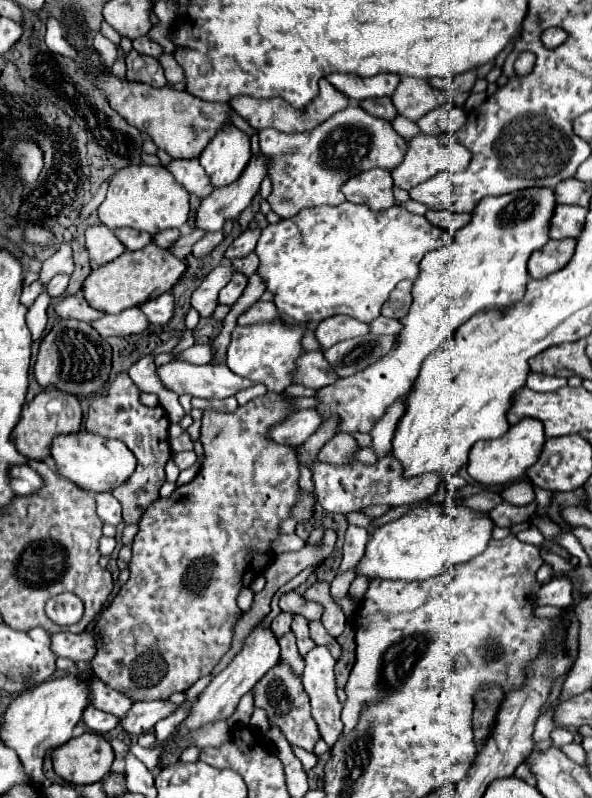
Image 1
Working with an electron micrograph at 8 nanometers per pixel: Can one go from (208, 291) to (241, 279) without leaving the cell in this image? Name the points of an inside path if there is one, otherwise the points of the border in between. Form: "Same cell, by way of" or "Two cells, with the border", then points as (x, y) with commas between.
Two cells, with the border (218, 305), (217, 300), (219, 297), (219, 292), (232, 280), (232, 277), (235, 275), (236, 271)

